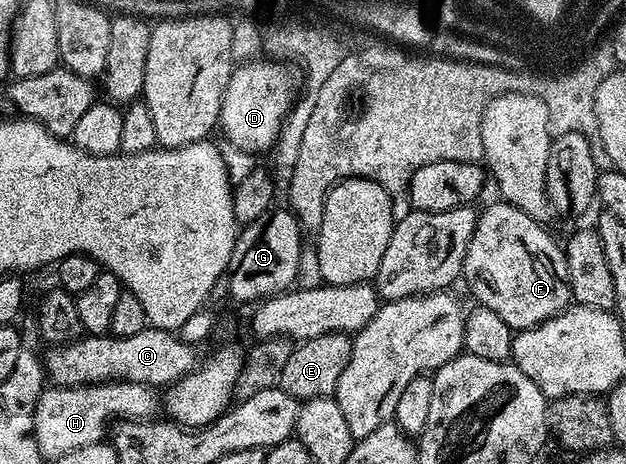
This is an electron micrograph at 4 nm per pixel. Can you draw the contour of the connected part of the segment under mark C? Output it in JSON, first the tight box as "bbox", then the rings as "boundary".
{"bbox":[43,326,199,388],"boundary":[[[146,326],[139,330],[139,334],[130,336],[85,334],[79,340],[50,347],[48,351],[43,356],[45,374],[58,388],[77,388],[80,384],[108,384],[118,380],[150,386],[168,386],[194,372],[199,363],[198,345],[181,341],[168,328],[152,326]]]}

